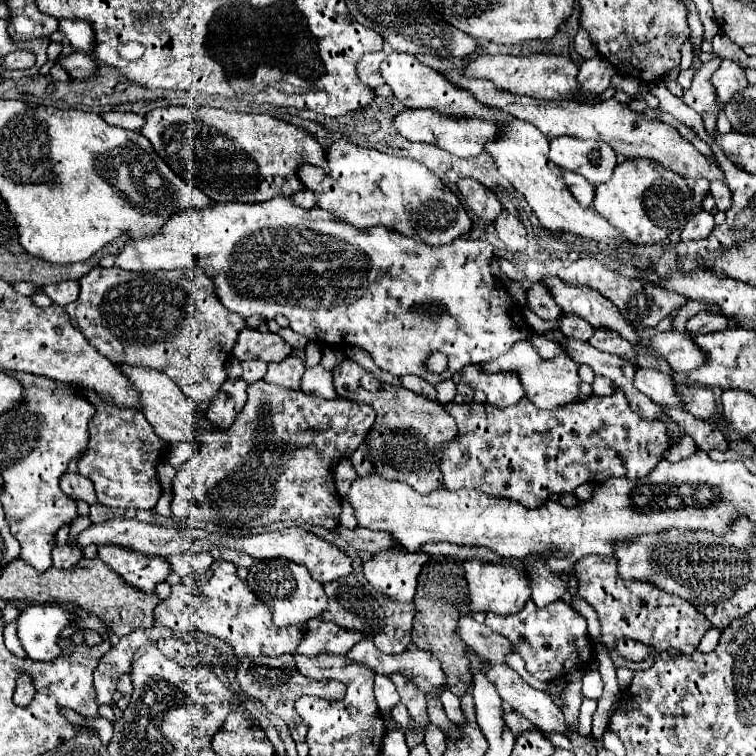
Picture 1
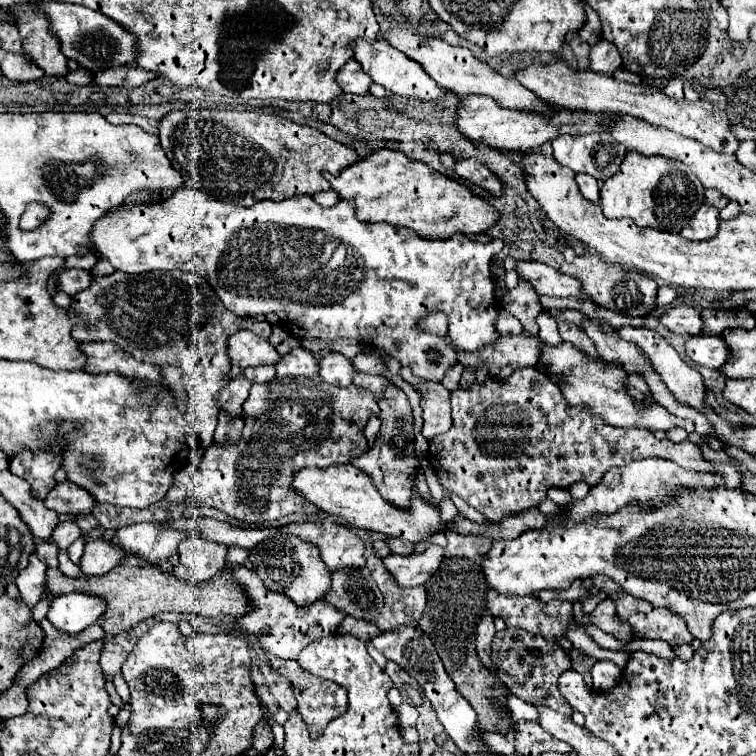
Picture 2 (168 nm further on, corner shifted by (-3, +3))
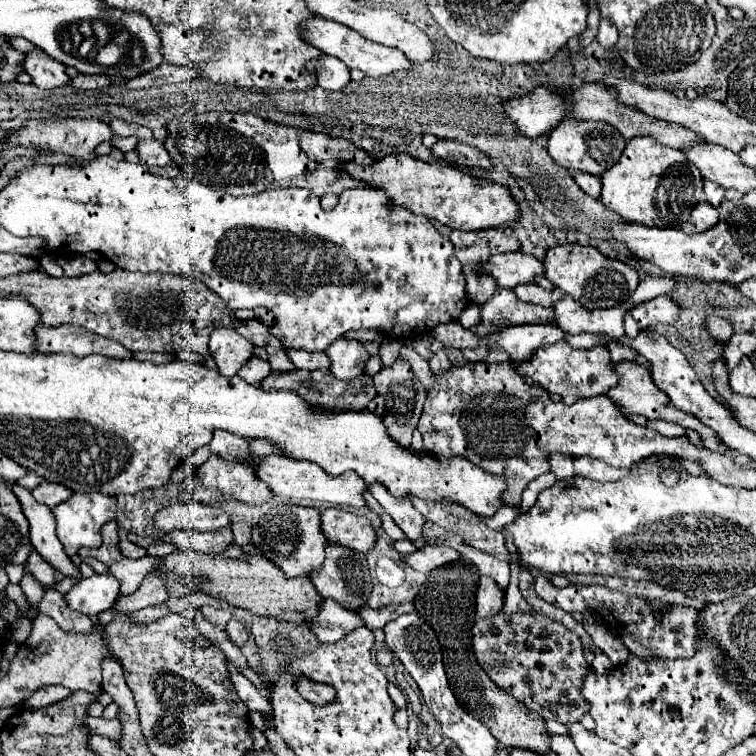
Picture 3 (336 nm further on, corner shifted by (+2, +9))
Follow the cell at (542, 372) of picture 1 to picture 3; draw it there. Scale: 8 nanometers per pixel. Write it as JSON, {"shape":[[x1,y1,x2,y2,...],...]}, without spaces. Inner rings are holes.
{"shape":[[619,362,615,364,615,370,621,378,621,382,617,386,613,386,609,390,609,398,613,402,617,402,621,408,625,408,627,412,633,412,633,414,643,414,647,420,665,420,665,422,675,422,679,426,683,426,685,430,695,430,699,436,701,436,701,442,711,450,711,452,729,452,729,448,719,440,719,436,715,434,713,428,705,426,703,422,699,422,695,416,687,414,687,412,681,412,677,408,671,408,671,400,667,400,667,396,663,396,663,392,659,392,659,388,655,388,655,382,651,380,651,372,649,368,645,366,639,366,635,362]]}

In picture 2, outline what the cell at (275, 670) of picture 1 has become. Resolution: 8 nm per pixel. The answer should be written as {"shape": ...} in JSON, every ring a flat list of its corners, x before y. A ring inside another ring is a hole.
{"shape":[[266,654,266,658,268,658,268,664,270,664,270,670,276,672,278,676,284,676,292,684,294,698,298,700,298,714,304,718,312,738,318,738,322,734,322,728,330,720,344,714,344,710,348,706,348,694,340,684,334,684,334,682,328,682,326,678,316,678,314,674,308,674,306,670,302,670,298,666,296,660,280,660,274,654]]}

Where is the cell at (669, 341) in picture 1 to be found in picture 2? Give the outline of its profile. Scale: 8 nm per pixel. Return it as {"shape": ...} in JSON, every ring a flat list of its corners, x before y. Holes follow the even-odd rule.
{"shape":[[692,336,686,342,686,356,698,366,708,366,712,370,720,368,730,356,724,340,720,336]]}

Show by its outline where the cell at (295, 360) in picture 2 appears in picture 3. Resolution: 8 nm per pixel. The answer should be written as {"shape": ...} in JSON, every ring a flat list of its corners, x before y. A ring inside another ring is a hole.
{"shape":[[289,350,287,352,291,362,297,368,305,368,305,370,319,370,319,368,329,368,331,360,325,352,303,352,303,350]]}

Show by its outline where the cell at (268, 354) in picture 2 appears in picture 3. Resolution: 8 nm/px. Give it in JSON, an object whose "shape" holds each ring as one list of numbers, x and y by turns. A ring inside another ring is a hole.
{"shape":[[215,328,209,338,209,356,223,376,235,376,253,356,253,344,231,328]]}

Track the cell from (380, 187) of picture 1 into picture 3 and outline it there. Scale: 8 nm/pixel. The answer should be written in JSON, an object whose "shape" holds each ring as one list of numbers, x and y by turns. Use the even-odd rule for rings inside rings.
{"shape":[[391,154,371,166,347,162,343,164,343,170,349,172,353,178,365,180,371,186,385,190,395,206,405,206,413,214,437,218,445,226,457,230,487,230,519,220,519,206,507,186,475,178,443,162,429,164,407,154]]}

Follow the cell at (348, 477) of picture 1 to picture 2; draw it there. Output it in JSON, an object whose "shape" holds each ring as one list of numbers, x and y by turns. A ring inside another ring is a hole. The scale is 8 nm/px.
{"shape":[[390,386,386,390,384,398,378,400,378,404,380,404,380,420,382,420,378,436,382,436,382,440,376,440,374,446,366,454,352,458,352,464,372,476,372,480,381,496,384,496,384,500,388,500,394,506,408,508,410,506,410,488,414,484,414,476,420,466,416,460,416,454,414,454,412,408,410,408,406,394,394,386]]}

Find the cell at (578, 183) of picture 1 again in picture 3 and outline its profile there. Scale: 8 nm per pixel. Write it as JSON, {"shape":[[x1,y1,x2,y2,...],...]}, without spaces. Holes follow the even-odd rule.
{"shape":[[575,172,573,178,579,184,579,188,583,188,585,194,589,194,591,198,599,198,599,194,601,194,601,180,599,180,599,176,585,174,585,172]]}

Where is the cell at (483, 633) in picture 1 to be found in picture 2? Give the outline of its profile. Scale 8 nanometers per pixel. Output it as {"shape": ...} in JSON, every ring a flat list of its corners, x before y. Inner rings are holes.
{"shape":[[506,628,502,632,496,632,492,644,492,662,496,666,500,682,518,698,530,704,544,704,564,714,572,712,572,706,568,706,568,702,558,690,558,676,570,668,570,658,560,646,548,644,544,638,528,634,526,630]]}

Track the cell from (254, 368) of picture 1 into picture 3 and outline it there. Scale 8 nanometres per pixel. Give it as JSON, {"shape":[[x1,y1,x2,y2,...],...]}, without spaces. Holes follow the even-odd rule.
{"shape":[[251,358,247,360,247,364,243,364,243,368,239,370,239,376,243,380,247,380,249,384,259,384,261,380,265,380,271,374,271,368,267,364,267,360,259,360,259,358]]}

